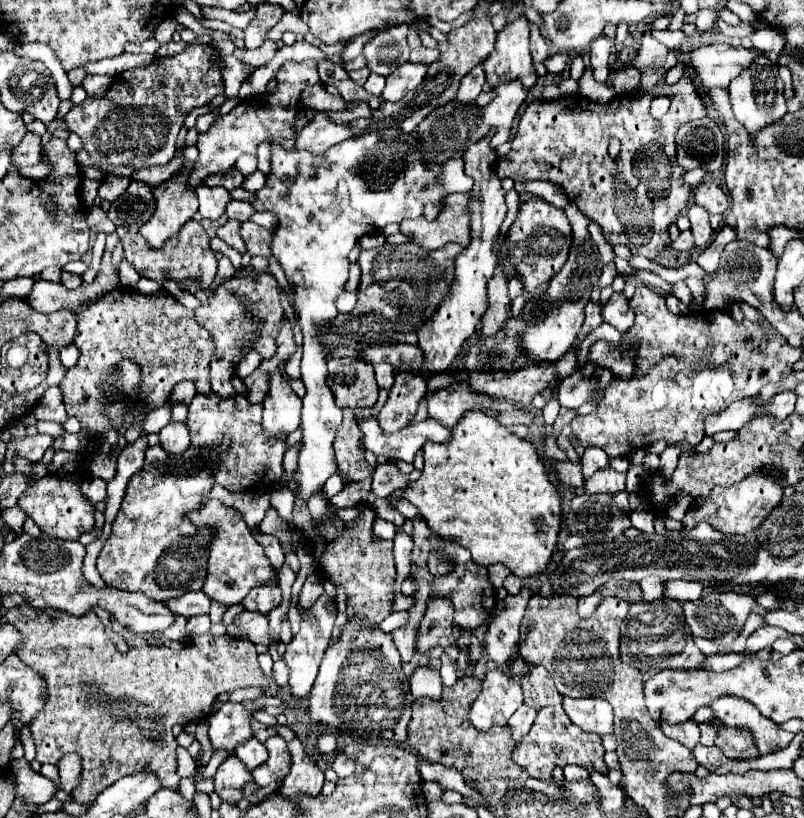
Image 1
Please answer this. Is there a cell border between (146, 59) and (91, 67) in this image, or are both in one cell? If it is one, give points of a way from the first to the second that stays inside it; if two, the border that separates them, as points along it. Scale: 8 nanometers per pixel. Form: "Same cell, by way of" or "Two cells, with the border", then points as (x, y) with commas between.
Same cell, by way of (119, 63)

